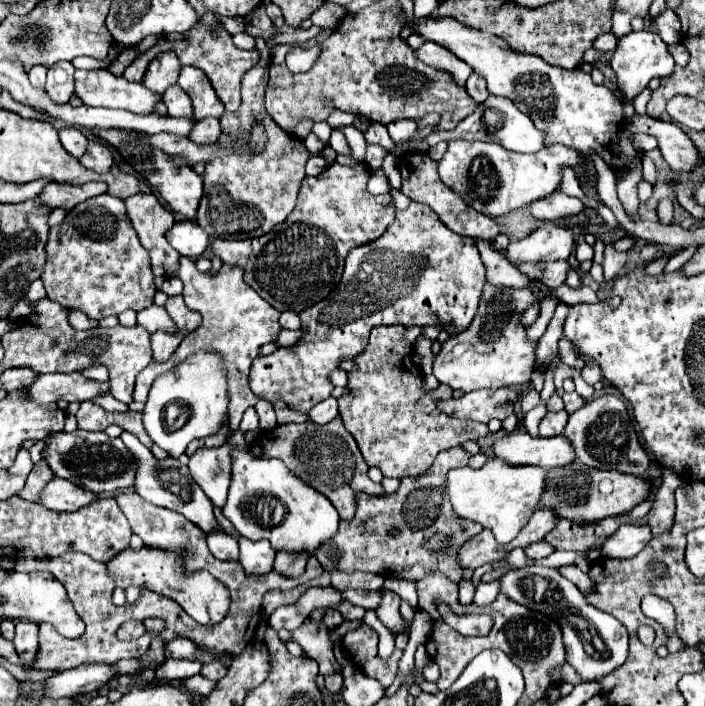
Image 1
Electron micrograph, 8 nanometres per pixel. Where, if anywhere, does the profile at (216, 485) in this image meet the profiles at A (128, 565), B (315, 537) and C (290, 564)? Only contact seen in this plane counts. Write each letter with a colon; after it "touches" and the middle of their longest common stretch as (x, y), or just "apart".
A: apart
B: touches (230, 472)
C: apart

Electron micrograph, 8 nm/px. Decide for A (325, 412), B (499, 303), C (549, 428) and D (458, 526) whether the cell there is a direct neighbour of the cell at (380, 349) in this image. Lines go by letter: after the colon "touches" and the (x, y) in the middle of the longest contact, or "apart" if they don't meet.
A: touches (337, 408)
B: touches (447, 385)
C: apart
D: touches (432, 462)

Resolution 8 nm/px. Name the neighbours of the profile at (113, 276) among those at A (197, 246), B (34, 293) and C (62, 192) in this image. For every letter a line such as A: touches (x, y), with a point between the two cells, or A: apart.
A: apart
B: touches (44, 287)
C: touches (87, 199)

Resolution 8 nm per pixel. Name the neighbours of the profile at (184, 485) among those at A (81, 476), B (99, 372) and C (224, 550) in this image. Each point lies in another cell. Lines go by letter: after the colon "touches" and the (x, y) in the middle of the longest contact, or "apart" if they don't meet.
A: touches (136, 460)
B: apart
C: touches (213, 530)

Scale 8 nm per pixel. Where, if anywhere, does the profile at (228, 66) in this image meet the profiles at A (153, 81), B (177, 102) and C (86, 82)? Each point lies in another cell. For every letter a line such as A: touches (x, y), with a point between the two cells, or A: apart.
A: touches (157, 55)
B: apart
C: touches (130, 79)

